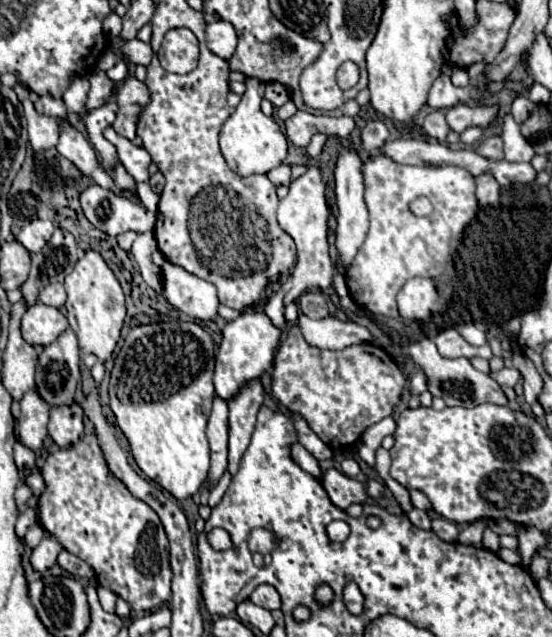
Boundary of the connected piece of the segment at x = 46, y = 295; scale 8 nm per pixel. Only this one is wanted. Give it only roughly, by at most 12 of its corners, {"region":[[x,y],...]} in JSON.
{"region":[[63,284],[41,290],[39,302],[61,308],[65,304]]}

